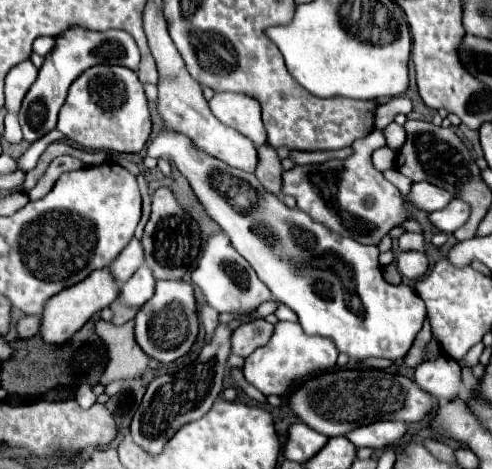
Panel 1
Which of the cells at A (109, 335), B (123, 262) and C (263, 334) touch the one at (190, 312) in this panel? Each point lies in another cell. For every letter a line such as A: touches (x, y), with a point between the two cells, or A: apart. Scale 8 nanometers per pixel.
A: touches (141, 348)
B: apart
C: apart

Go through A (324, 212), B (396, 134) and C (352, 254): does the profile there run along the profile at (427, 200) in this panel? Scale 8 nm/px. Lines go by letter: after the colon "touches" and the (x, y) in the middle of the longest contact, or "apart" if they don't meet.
A: touches (406, 201)
B: apart
C: apart

